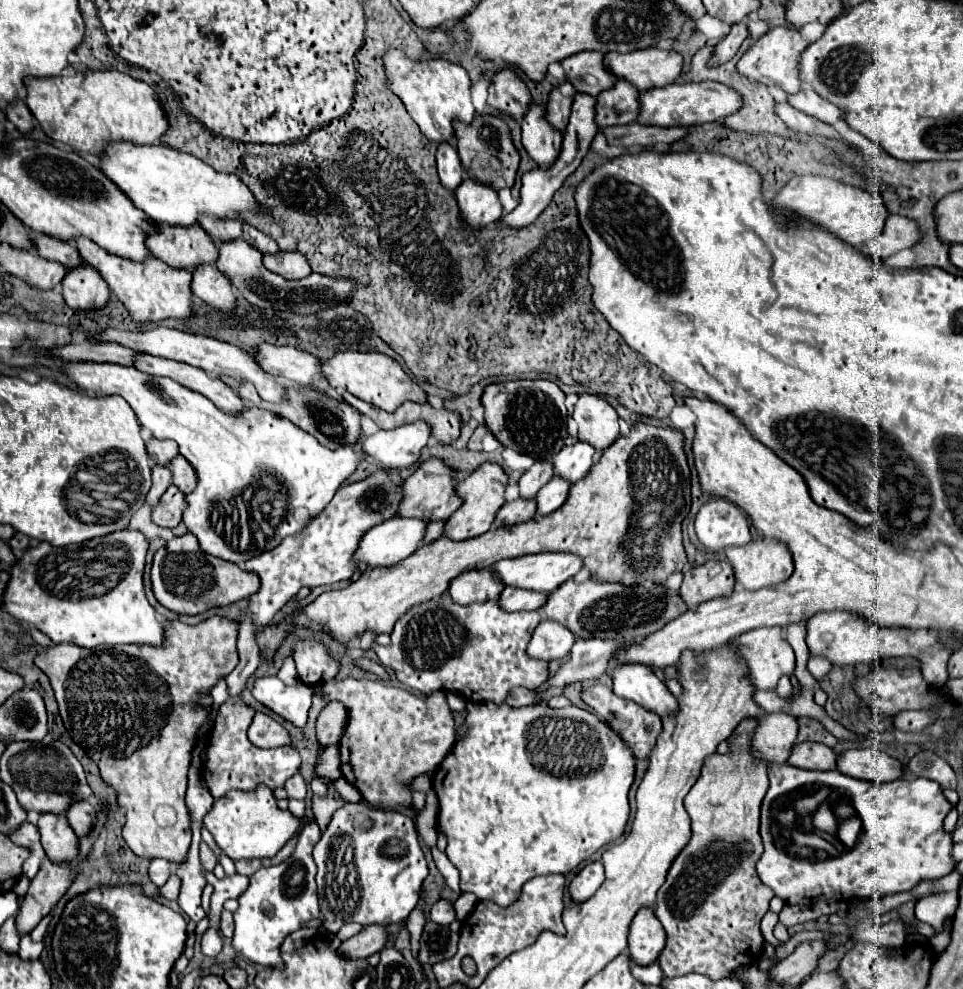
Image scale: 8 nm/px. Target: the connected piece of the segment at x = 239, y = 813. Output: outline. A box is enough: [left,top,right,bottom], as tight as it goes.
[205,786,301,860]

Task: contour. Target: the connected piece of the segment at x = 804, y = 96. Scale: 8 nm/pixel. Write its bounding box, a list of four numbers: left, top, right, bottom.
[787,88,845,124]

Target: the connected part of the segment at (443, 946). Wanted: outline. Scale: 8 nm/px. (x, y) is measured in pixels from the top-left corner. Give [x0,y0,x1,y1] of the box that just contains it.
[419,922,459,964]

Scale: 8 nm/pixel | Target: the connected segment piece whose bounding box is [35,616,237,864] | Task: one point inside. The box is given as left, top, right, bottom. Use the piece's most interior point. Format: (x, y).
(140, 731)

